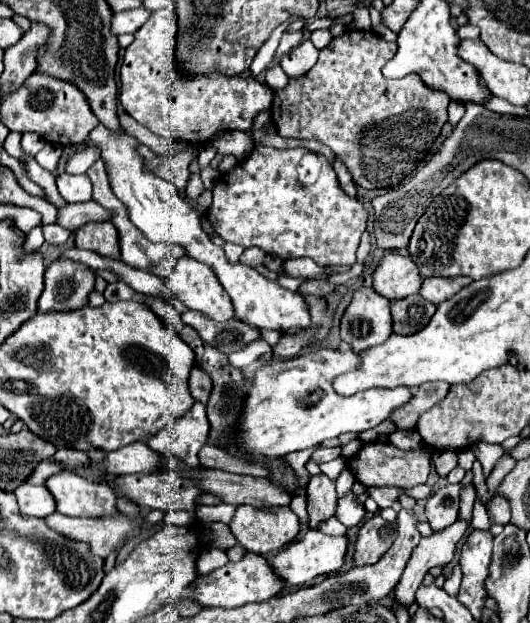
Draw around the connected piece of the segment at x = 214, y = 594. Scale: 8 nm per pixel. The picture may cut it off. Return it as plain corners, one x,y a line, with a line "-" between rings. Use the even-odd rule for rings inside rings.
247,553
245,559
237,563
227,563
209,575
201,575
193,581
193,585
183,589
183,597
193,597
199,601
203,607
241,607
247,603
261,603
271,597
275,597
281,591
281,581
273,577
273,569
269,569
269,561
263,555
257,553

